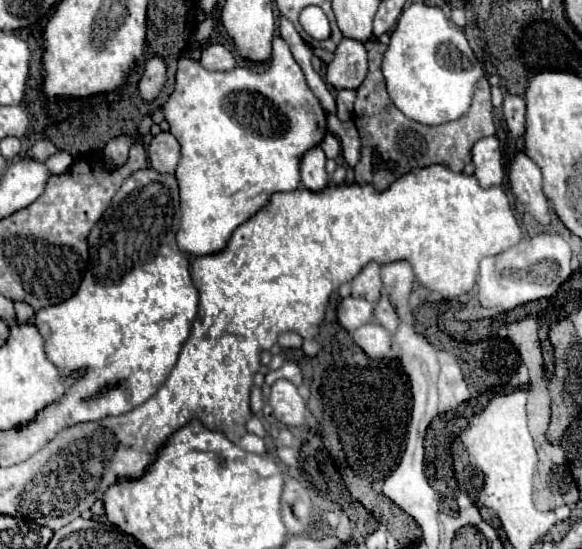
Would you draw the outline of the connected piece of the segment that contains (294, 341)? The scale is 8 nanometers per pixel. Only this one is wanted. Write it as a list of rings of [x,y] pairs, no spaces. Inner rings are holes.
[[[287,331],[287,333],[281,333],[281,335],[279,335],[279,345],[281,345],[281,347],[297,349],[297,347],[301,347],[301,343],[303,343],[303,339],[301,339],[301,335],[299,335],[299,333]]]

